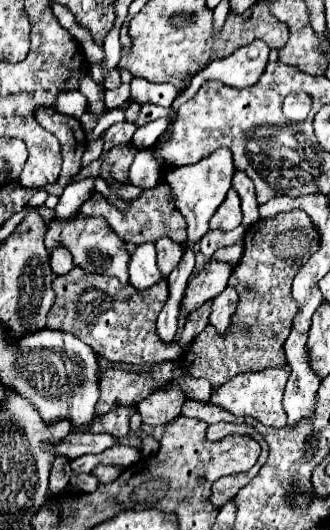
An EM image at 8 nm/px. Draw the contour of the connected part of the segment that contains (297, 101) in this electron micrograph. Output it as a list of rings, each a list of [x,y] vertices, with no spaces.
[[[295,92],[295,94],[289,94],[283,102],[283,112],[289,120],[293,122],[301,122],[307,118],[307,112],[311,110],[311,98],[303,92]]]

